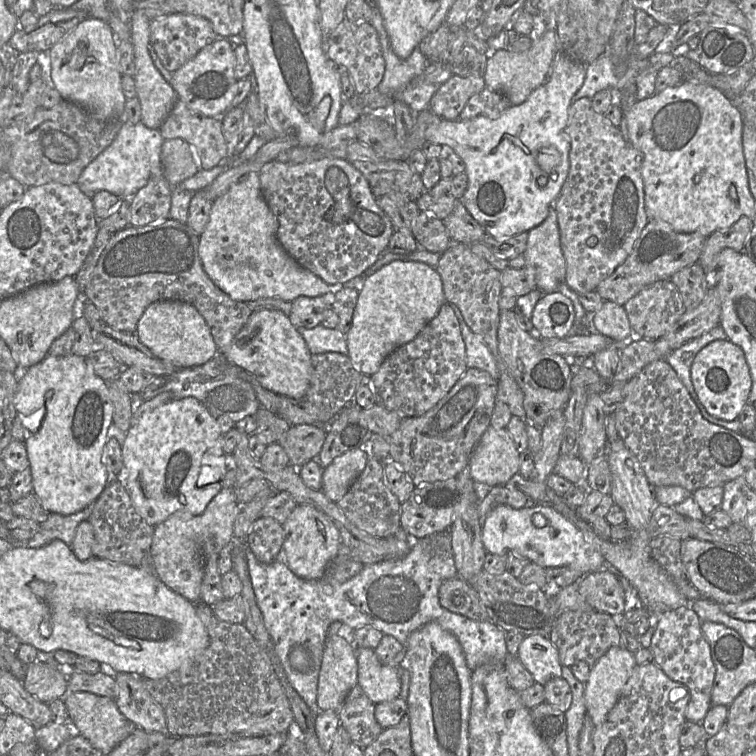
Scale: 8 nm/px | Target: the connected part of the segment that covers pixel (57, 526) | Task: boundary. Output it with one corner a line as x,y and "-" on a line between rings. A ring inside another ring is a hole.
92,502
81,511
70,515
49,513
47,519
40,523
39,531
31,539
18,543
26,544
28,548
39,548
53,540
61,540
71,547
78,525
91,515
94,504
95,502

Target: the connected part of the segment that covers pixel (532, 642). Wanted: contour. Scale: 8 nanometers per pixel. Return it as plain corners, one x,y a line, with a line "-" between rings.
540,635
525,637
516,657
538,684
545,685
553,678
562,677
559,653
549,638

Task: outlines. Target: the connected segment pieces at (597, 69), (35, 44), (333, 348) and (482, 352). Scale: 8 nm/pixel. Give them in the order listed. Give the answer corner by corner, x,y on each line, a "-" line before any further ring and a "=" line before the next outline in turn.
609,45
605,53
586,66
584,82
573,101
582,97
592,98
596,93
604,89
614,89
619,83
619,77
615,74
615,66
610,58
=
54,8
39,18
37,27
31,32
17,29
8,45
18,52
50,51
78,24
89,18
82,10
=
320,324
313,329
301,327
297,330
312,355
327,352
348,354
347,338
336,328
328,329
=
455,304
450,305
460,324
462,338
465,343
467,368
477,368
486,371
494,379
499,380
497,361
485,341
469,328
459,308

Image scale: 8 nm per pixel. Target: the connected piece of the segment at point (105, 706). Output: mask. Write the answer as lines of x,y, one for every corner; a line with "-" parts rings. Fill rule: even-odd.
88,692
68,693
61,697
69,713
69,722
75,733
85,737
94,751
101,755
110,753
136,728
118,709
115,700

